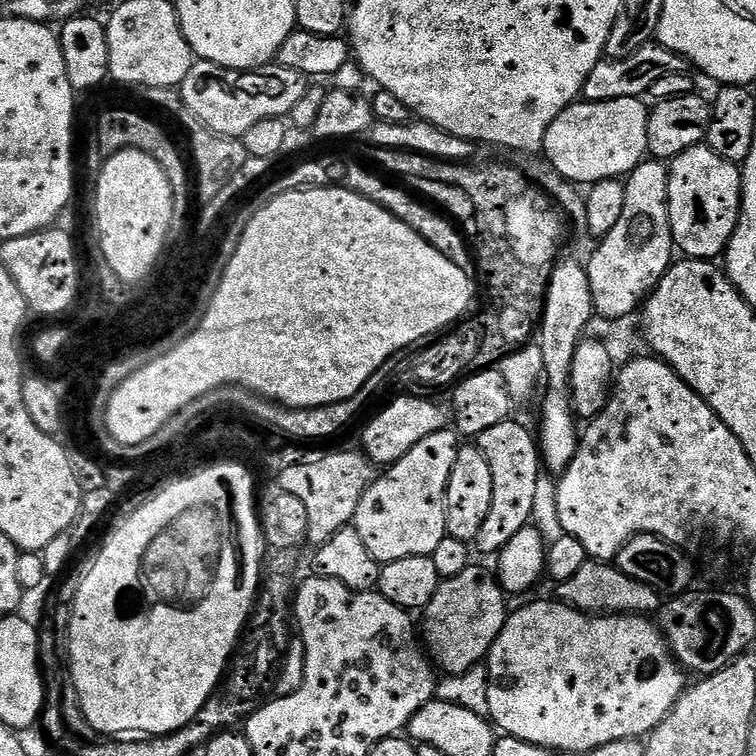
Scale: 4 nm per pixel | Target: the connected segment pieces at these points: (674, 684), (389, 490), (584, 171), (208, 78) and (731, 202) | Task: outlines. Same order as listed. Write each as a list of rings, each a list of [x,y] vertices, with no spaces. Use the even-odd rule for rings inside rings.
[[[559,599],[536,600],[525,608],[520,608],[511,613],[508,621],[502,626],[498,638],[492,643],[492,648],[486,657],[486,665],[489,676],[489,712],[493,725],[503,735],[522,738],[531,744],[537,744],[543,748],[556,752],[584,752],[591,754],[598,746],[606,746],[606,742],[618,742],[619,740],[640,740],[647,737],[658,727],[672,712],[672,707],[680,701],[680,695],[686,691],[684,684],[685,669],[680,667],[672,655],[668,639],[651,619],[642,616],[606,616],[603,614],[589,614],[571,608],[568,604],[560,603]]]
[[[451,427],[422,438],[406,458],[397,464],[387,465],[366,490],[358,510],[354,527],[362,537],[366,550],[374,554],[379,564],[398,562],[398,558],[431,556],[438,542],[446,535],[446,506],[448,505],[448,483],[450,470],[454,470],[454,458],[462,440]]]
[[[614,98],[606,102],[584,100],[562,110],[546,130],[542,152],[547,163],[562,178],[577,186],[627,177],[649,155],[650,108],[644,102],[640,98]]]
[[[197,59],[190,74],[186,74],[180,83],[178,91],[186,110],[190,110],[190,114],[194,114],[194,118],[198,118],[198,122],[206,125],[211,132],[219,136],[242,138],[246,130],[257,122],[291,114],[309,86],[309,77],[303,76],[298,70],[286,70],[279,66],[241,70],[223,68],[209,60]]]
[[[707,146],[678,154],[668,164],[668,217],[672,242],[685,257],[715,261],[723,257],[740,217],[741,169]]]

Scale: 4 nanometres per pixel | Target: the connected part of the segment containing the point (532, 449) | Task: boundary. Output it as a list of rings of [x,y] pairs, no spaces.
[[[515,419],[503,420],[498,426],[490,426],[478,438],[480,453],[486,458],[486,466],[490,466],[490,478],[494,481],[494,498],[490,498],[490,514],[486,514],[486,522],[482,522],[482,530],[478,530],[478,538],[474,541],[477,553],[484,556],[495,557],[504,549],[506,542],[518,534],[518,530],[529,527],[532,511],[534,510],[534,494],[538,490],[538,482],[542,475],[542,457],[538,447],[538,440],[520,424],[515,424]]]

